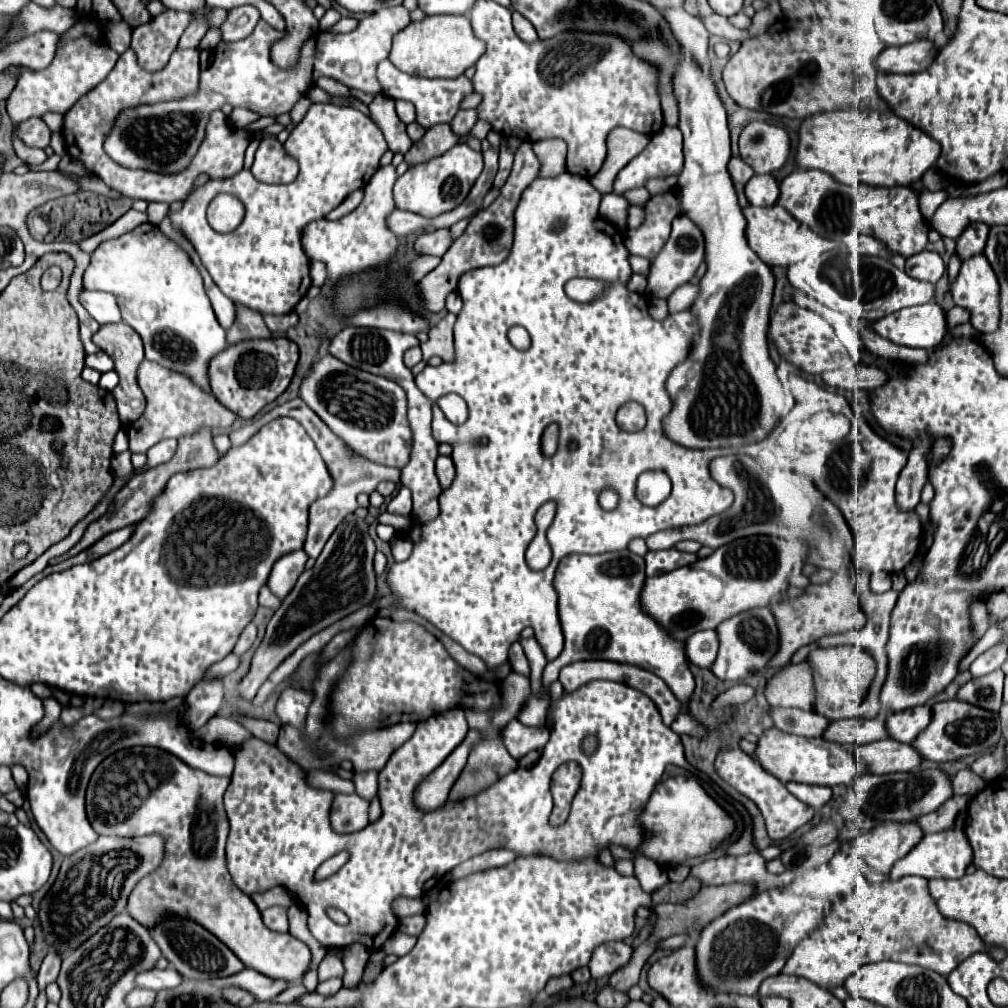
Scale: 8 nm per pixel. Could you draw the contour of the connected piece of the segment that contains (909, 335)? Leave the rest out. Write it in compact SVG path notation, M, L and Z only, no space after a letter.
M933 301L927 305L899 309L883 319L877 319L875 323L869 323L869 327L883 339L889 339L897 345L921 349L933 349L941 345L947 333L945 313Z

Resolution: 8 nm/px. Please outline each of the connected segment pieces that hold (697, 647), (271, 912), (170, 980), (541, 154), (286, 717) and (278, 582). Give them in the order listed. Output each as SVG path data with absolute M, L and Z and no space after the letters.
M697 631L685 641L685 655L697 667L711 667L717 657L719 639L715 631Z
M271 907L267 911L261 913L263 915L263 923L271 929L271 931L279 931L279 933L289 933L289 923L287 923L287 909L285 907Z
M167 967L167 969L151 969L145 973L137 975L137 987L145 987L145 989L153 989L153 991L161 991L161 989L171 989L177 987L179 983L183 983L183 975L179 975L177 969Z
M543 139L533 143L533 151L541 163L539 177L555 177L565 171L567 145L561 139Z
M299 689L283 691L277 703L277 715L281 717L281 725L293 725L301 729L305 723L305 715L311 699L313 695L309 691L299 691Z
M293 551L289 555L283 555L275 565L273 571L269 575L269 589L273 595L277 595L283 601L283 595L287 595L287 591L291 591L291 587L297 583L299 575L303 573L307 563L307 553L301 551Z

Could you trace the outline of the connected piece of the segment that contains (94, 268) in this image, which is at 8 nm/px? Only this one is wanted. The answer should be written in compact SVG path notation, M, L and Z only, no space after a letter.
M143 223L113 241L103 241L103 245L91 253L91 263L83 275L83 289L113 293L123 321L127 321L143 339L145 357L189 375L209 391L207 363L227 347L225 329L215 319L199 269L175 241L159 231L157 225Z

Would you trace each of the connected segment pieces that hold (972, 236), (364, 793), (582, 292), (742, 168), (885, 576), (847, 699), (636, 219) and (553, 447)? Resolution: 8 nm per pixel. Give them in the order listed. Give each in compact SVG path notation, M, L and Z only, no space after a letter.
M971 223L967 227L967 231L963 231L961 237L957 239L955 253L957 253L959 261L963 261L963 259L967 259L971 255L983 253L987 235L989 235L989 225L985 225L985 223Z
M365 771L365 773L355 773L353 777L357 795L363 799L371 801L377 795L377 771Z
M571 279L565 285L565 293L575 301L591 301L601 293L601 283L591 279Z
M731 157L727 169L729 169L729 175L735 183L747 183L755 175L753 169L747 163L743 163L741 157Z
M873 573L871 575L871 583L869 583L869 589L873 593L885 593L891 589L891 575L889 573Z
M839 645L827 649L813 649L807 657L813 667L813 689L815 689L815 711L831 721L857 717L857 709L863 703L871 679L875 679L875 659L855 645Z
M629 205L629 209L627 209L627 229L639 227L641 221L643 221L643 209L635 207L635 205Z
M555 423L549 425L541 435L541 451L547 457L551 457L557 451L557 425Z

